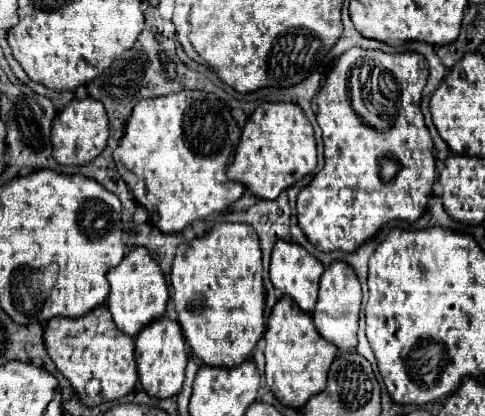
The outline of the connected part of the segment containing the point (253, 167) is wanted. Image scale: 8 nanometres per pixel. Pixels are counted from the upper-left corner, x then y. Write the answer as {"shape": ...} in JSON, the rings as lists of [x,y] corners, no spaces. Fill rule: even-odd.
{"shape":[[[267,102],[261,104],[247,120],[227,176],[247,186],[255,196],[273,200],[303,176],[311,174],[315,166],[317,142],[313,136],[313,126],[305,118],[305,112],[297,104]]]}

